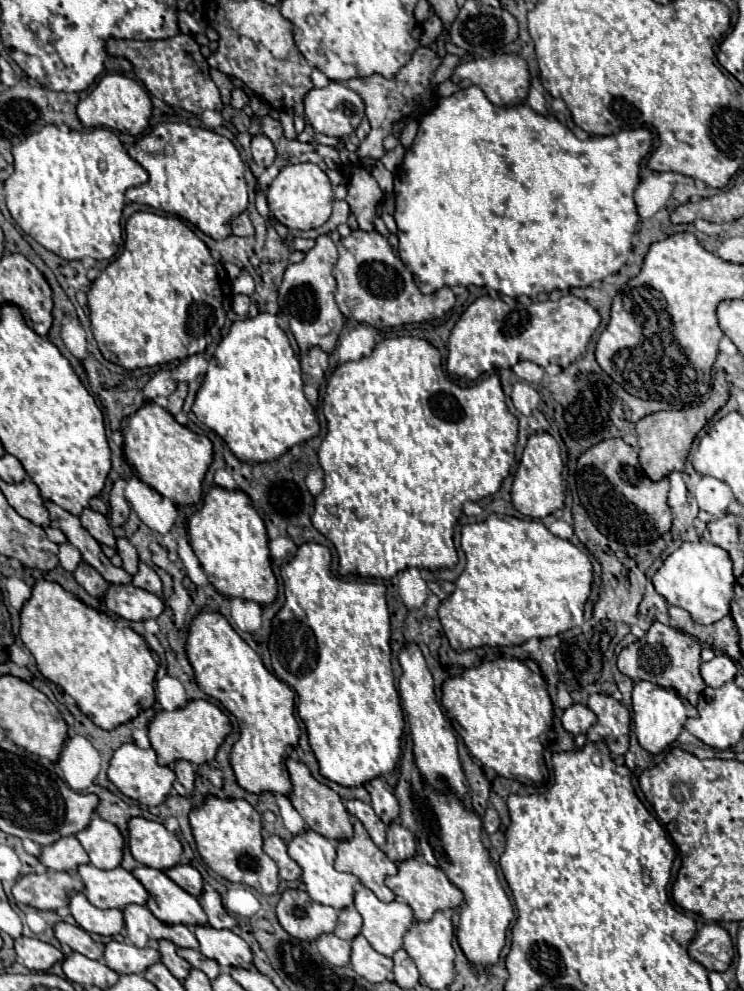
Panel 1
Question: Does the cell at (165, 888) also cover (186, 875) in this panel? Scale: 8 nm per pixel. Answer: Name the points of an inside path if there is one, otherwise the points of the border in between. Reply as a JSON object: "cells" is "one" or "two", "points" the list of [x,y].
{"cells":"two","points":[[165,871],[166,876],[170,880],[173,880],[182,890],[186,890],[188,894],[192,894],[192,896],[198,899]]}

